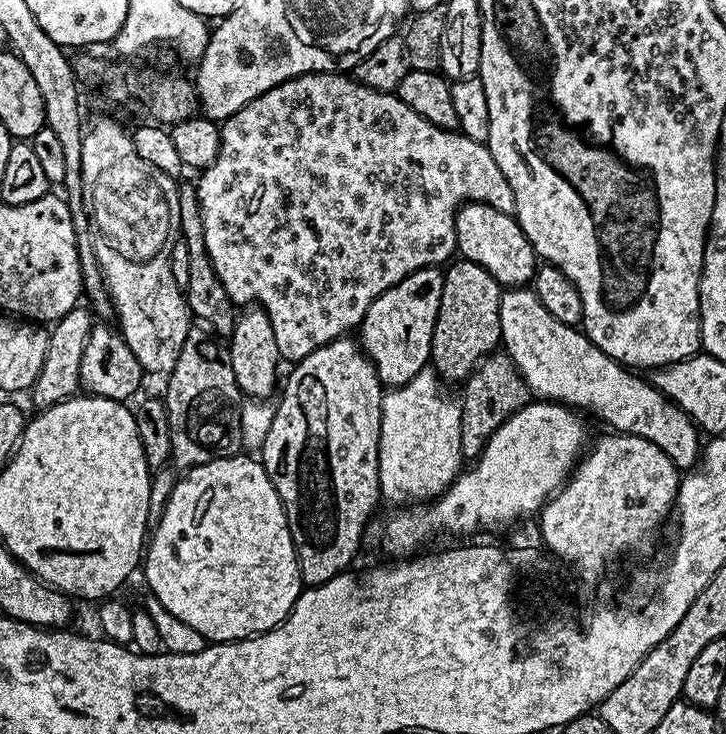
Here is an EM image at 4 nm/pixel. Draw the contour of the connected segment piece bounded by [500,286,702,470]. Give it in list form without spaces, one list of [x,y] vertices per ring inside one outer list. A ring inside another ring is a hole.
[[[512,286],[501,295],[500,313],[502,314],[502,341],[503,351],[506,352],[514,363],[522,378],[528,384],[533,397],[544,402],[563,404],[573,410],[585,408],[593,412],[600,420],[609,424],[609,429],[616,432],[626,432],[629,436],[641,436],[659,446],[667,456],[676,463],[677,469],[688,470],[697,463],[702,452],[702,436],[688,415],[668,397],[663,396],[656,387],[643,375],[629,370],[625,365],[619,364],[610,358],[589,336],[585,336],[579,327],[571,328],[546,310],[542,302],[538,302],[536,293],[528,286]]]

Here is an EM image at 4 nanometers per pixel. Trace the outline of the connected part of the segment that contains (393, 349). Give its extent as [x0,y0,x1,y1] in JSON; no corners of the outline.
[358,267,444,386]

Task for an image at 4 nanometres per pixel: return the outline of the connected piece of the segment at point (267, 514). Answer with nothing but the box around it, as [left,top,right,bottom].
[142,454,302,642]

